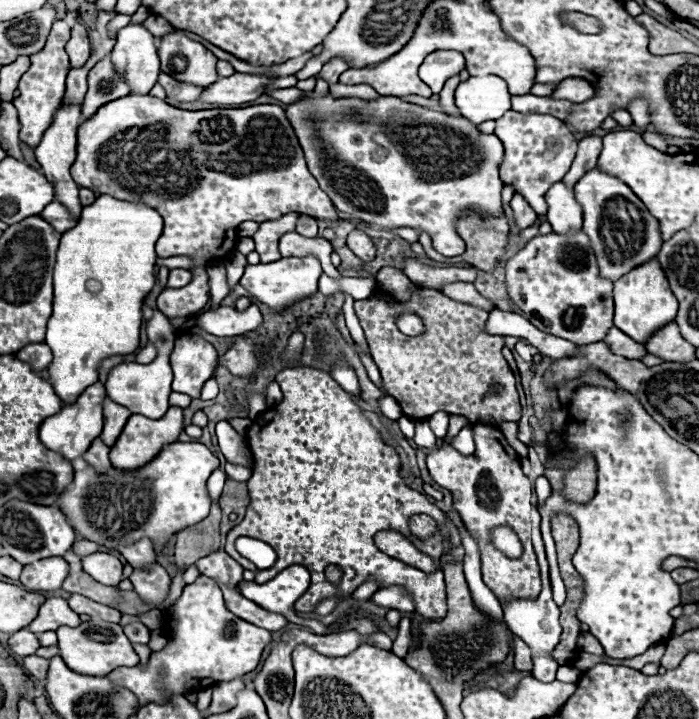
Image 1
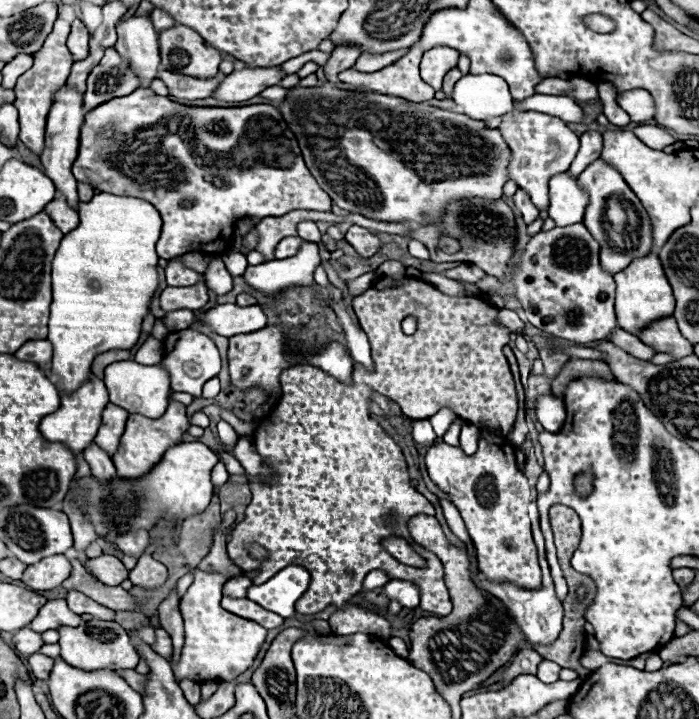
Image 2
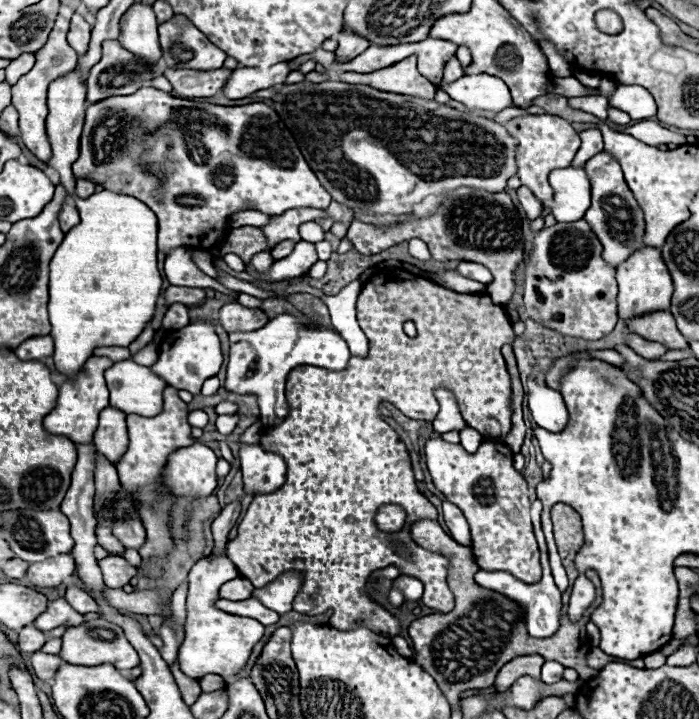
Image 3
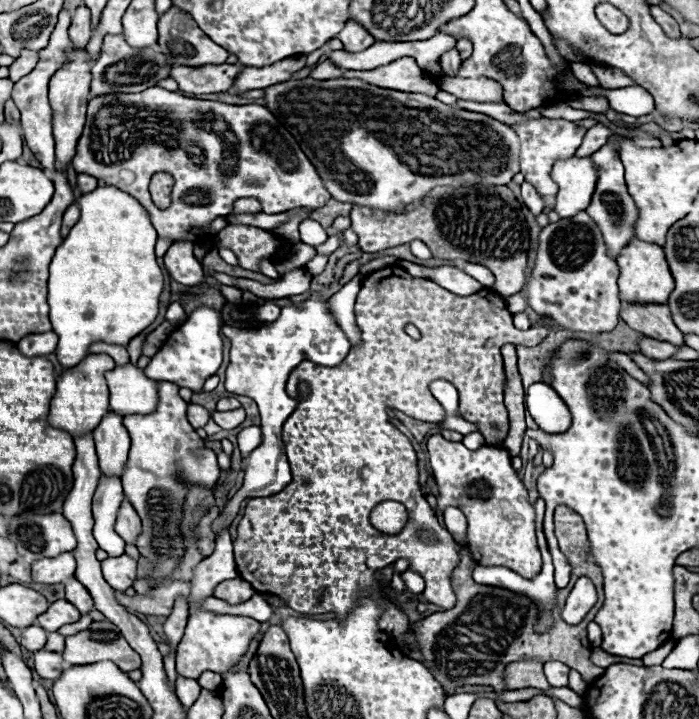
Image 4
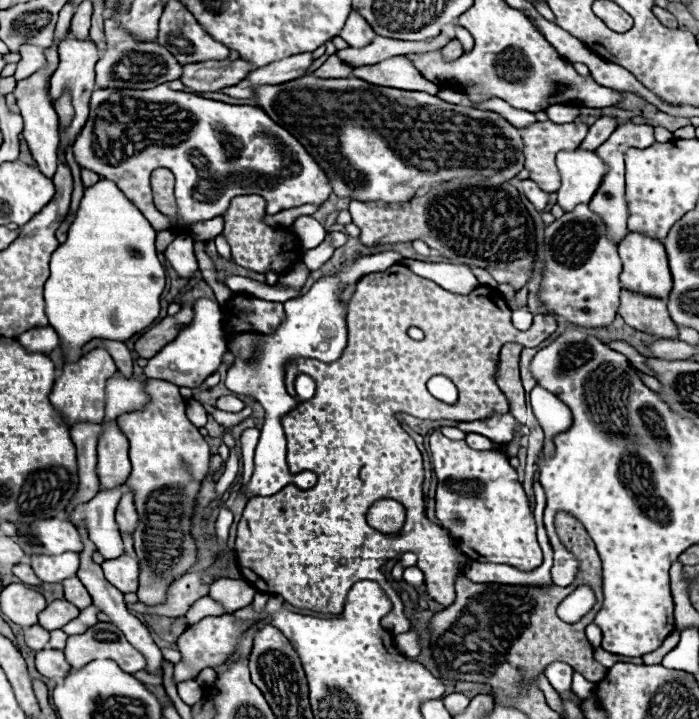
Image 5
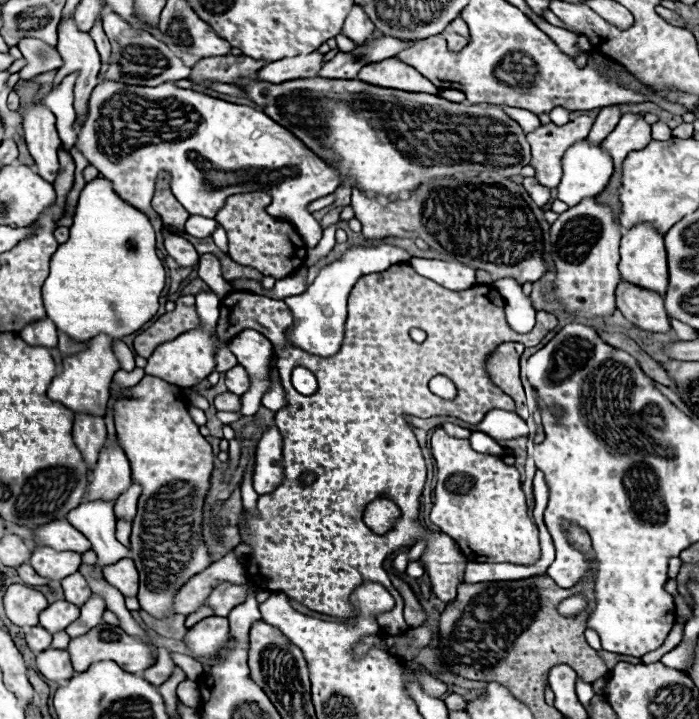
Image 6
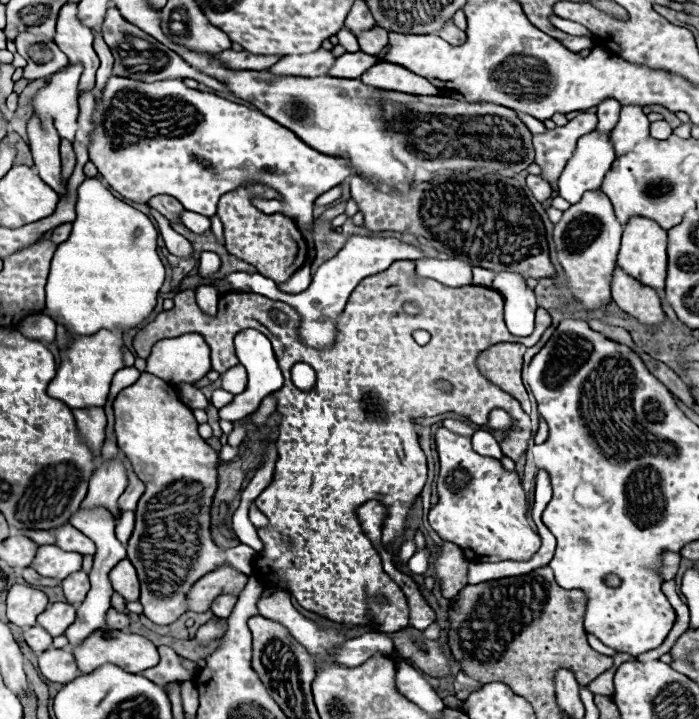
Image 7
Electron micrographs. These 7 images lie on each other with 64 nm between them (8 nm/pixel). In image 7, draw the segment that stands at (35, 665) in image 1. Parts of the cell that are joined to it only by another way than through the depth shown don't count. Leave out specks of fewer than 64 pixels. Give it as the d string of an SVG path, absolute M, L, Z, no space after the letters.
M50 648L38 656L38 668L42 676L46 676L50 682L68 684L68 680L74 680L78 674L82 674L74 662L72 652L62 648Z

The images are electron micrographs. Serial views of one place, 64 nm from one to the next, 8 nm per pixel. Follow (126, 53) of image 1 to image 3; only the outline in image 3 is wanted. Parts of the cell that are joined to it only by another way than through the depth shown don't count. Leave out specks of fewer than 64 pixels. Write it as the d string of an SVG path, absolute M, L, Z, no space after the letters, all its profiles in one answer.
M134 2L132 8L120 20L120 38L118 42L144 60L148 66L160 60L160 44L158 44L158 22L152 12L152 6L144 2Z

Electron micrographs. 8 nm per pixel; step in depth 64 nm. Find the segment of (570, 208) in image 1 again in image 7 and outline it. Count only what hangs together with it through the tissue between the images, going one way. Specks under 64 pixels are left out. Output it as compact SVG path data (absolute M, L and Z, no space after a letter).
M590 132L578 140L574 156L560 174L558 188L570 204L576 204L584 192L598 190L606 172L612 168L616 152L610 142L610 132Z

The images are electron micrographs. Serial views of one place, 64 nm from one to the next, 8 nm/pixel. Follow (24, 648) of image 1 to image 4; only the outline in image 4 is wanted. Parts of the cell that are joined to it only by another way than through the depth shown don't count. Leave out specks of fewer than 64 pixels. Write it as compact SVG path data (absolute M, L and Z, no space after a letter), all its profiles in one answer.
M28 626L22 630L20 644L30 652L38 652L46 646L46 638L48 638L48 632L44 632L42 628L36 628L36 626Z

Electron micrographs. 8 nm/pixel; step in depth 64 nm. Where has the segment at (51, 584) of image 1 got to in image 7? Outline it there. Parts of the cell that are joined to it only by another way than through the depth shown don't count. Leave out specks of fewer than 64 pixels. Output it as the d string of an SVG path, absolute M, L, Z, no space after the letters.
M40 546L32 568L46 578L64 580L66 576L82 570L82 554L66 552L58 546Z

